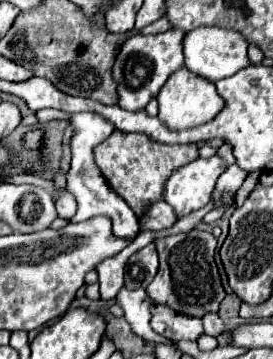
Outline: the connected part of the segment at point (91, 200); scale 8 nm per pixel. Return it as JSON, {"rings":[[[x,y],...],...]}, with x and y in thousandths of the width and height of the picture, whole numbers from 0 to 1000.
{"rings":[[[267,315],[260,348],[275,354],[275,382],[260,393],[267,448],[260,448],[260,471],[245,482],[245,526],[282,560],[282,593],[260,616],[293,618],[352,599],[392,599],[414,616],[414,655],[429,655],[436,666],[473,666],[473,671],[495,666],[516,649],[509,610],[495,604],[480,577],[436,543],[421,543],[421,532],[399,521],[399,510],[385,504],[385,493],[370,487],[363,465],[341,448],[341,409],[363,404],[370,393],[385,393],[421,365],[414,343],[399,343],[392,331],[377,331],[370,320],[348,320],[348,315]]]}

